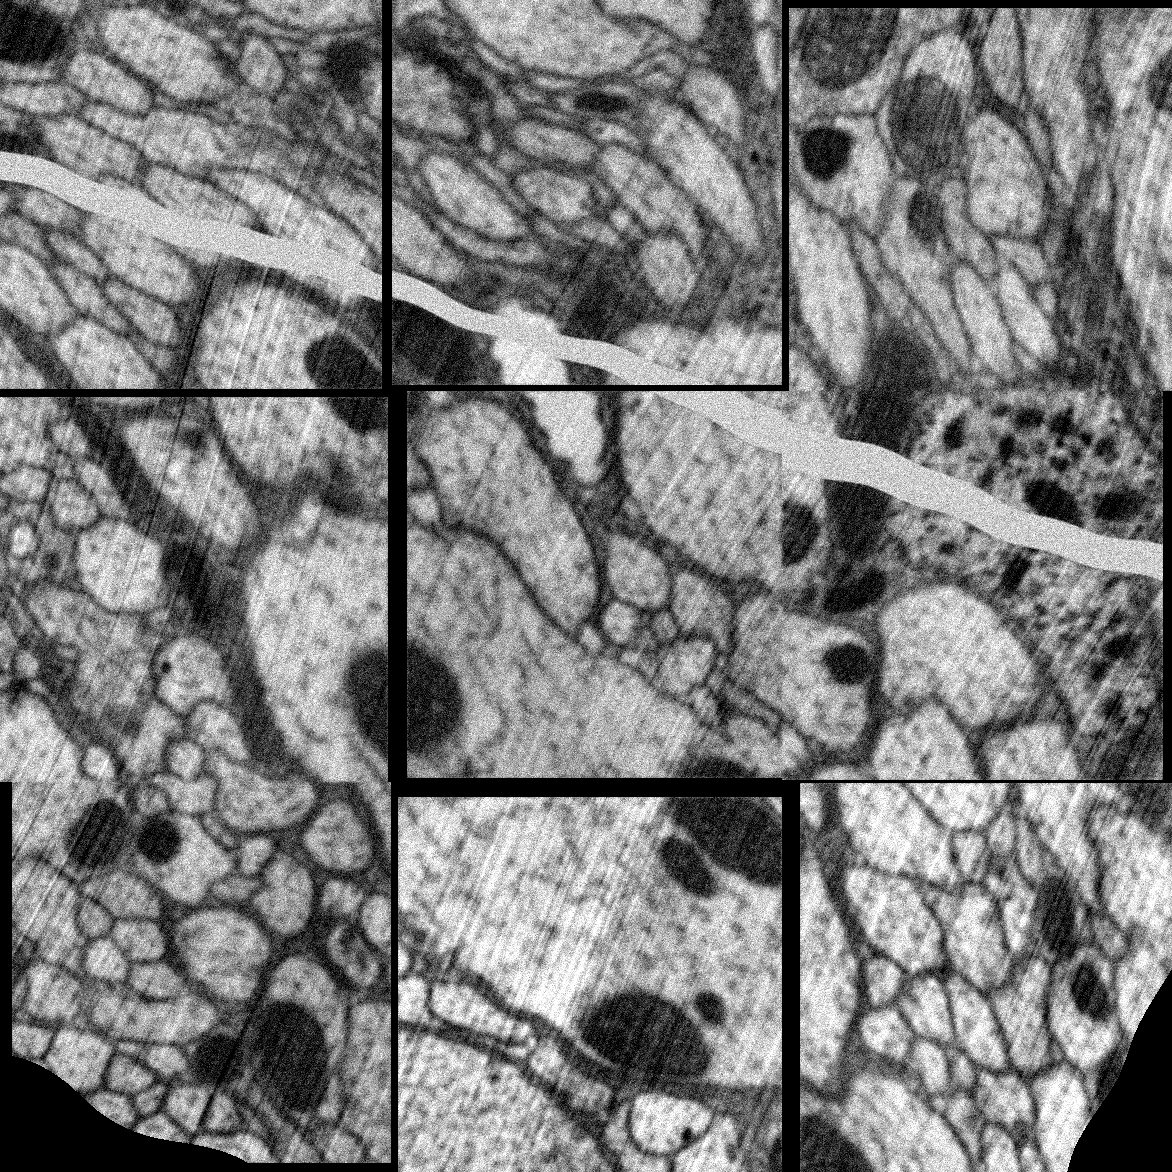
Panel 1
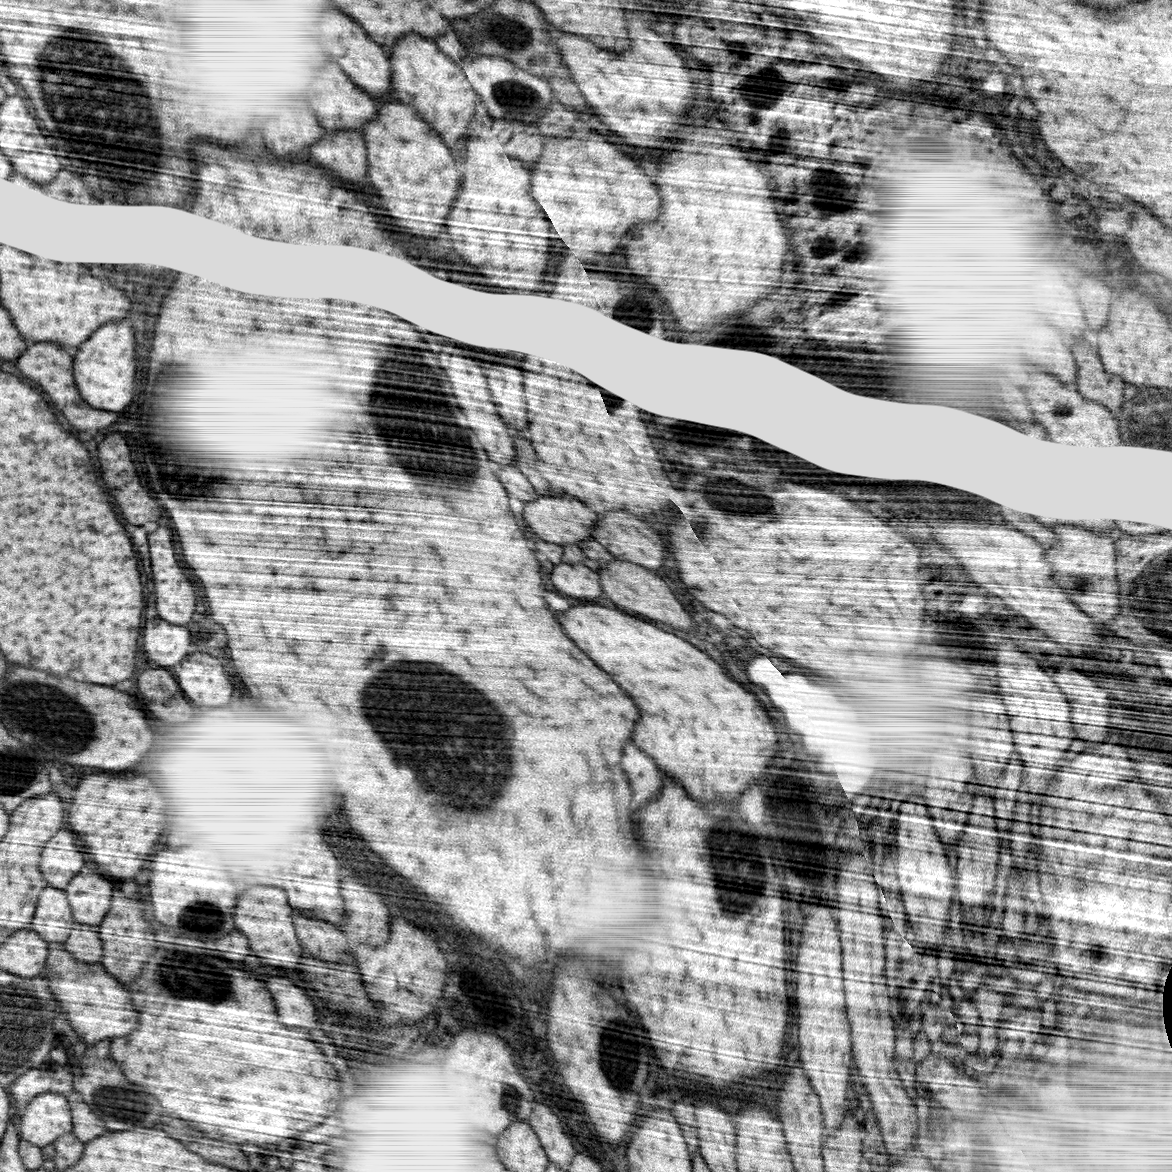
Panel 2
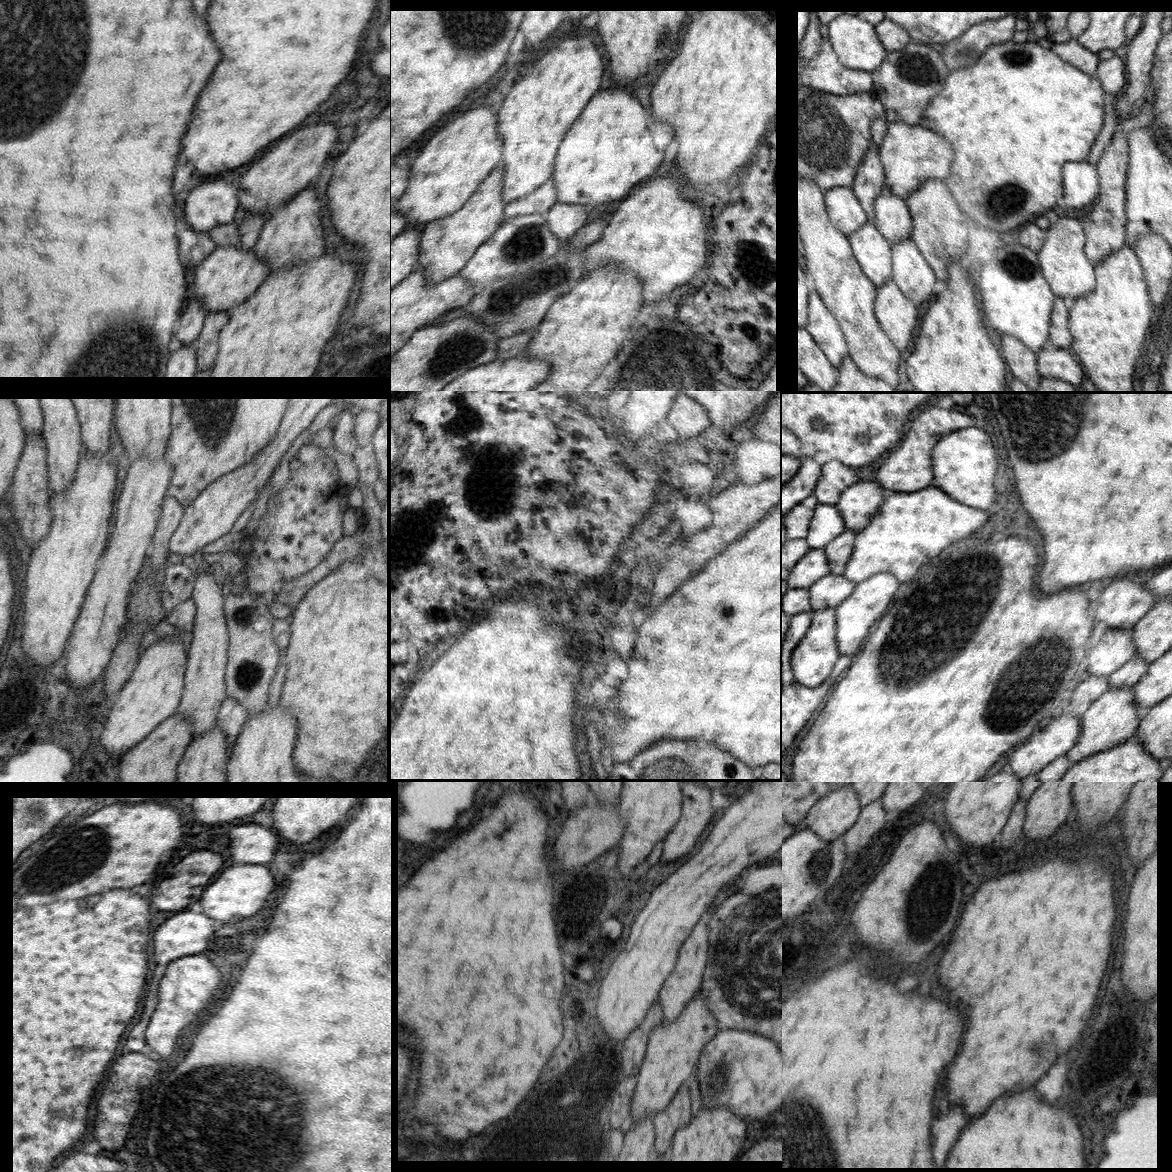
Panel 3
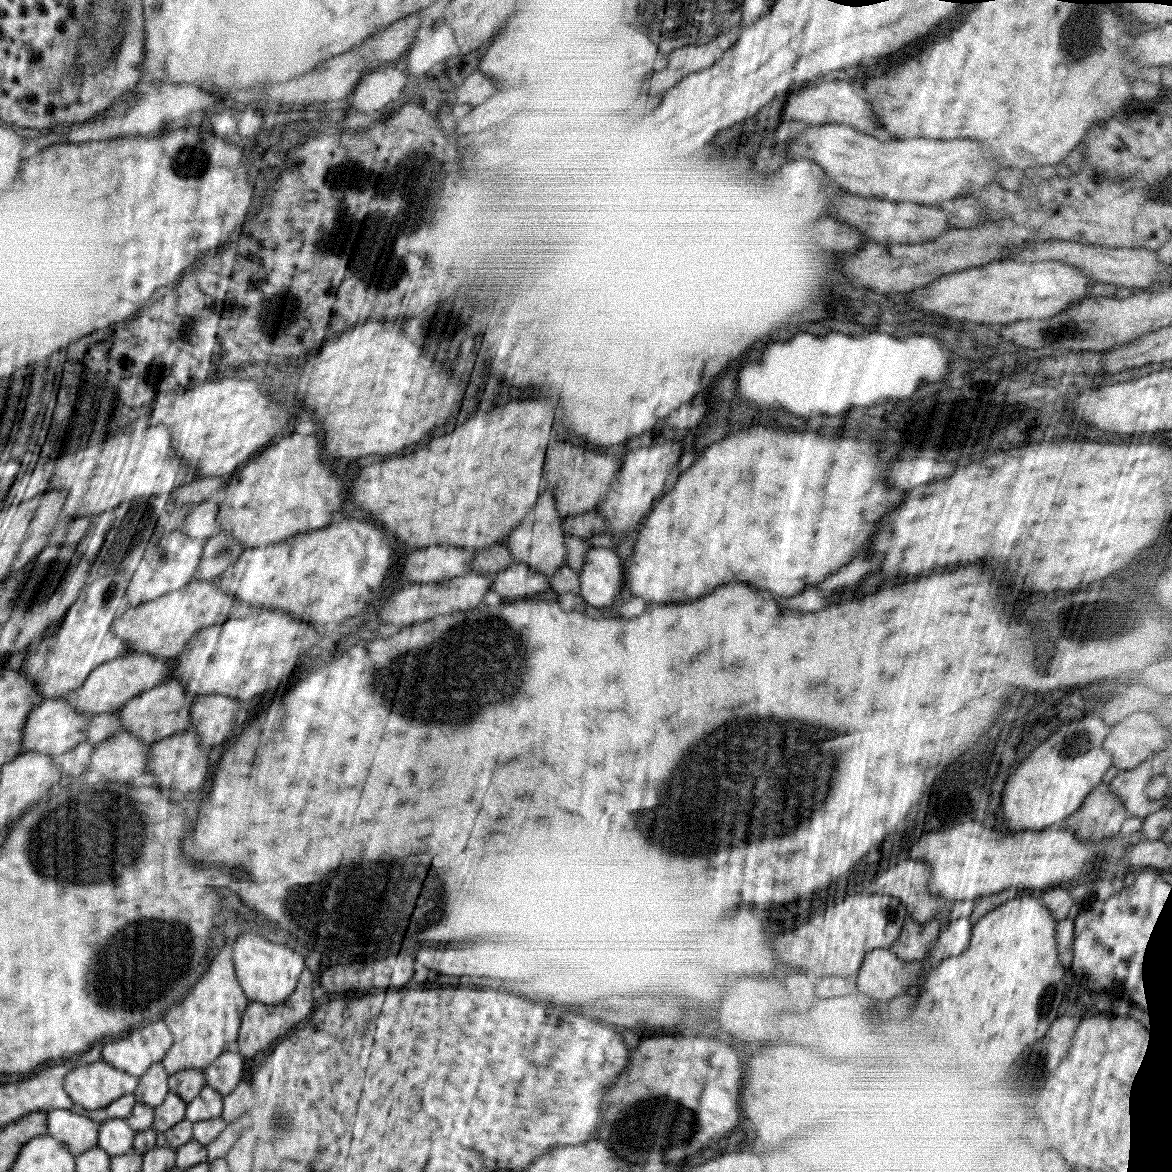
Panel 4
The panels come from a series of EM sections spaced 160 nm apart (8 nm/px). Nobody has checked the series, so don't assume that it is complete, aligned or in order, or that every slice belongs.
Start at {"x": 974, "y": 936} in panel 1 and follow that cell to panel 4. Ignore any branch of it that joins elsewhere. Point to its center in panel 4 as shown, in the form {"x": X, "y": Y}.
{"x": 163, "y": 628}

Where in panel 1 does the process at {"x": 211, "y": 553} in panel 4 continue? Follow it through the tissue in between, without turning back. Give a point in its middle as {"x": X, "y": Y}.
{"x": 971, "y": 852}

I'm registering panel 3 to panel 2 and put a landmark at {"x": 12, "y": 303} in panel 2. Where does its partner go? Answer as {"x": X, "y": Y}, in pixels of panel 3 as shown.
{"x": 861, "y": 529}

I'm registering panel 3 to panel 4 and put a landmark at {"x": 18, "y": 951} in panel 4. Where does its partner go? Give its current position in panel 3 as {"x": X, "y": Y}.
{"x": 926, "y": 726}

